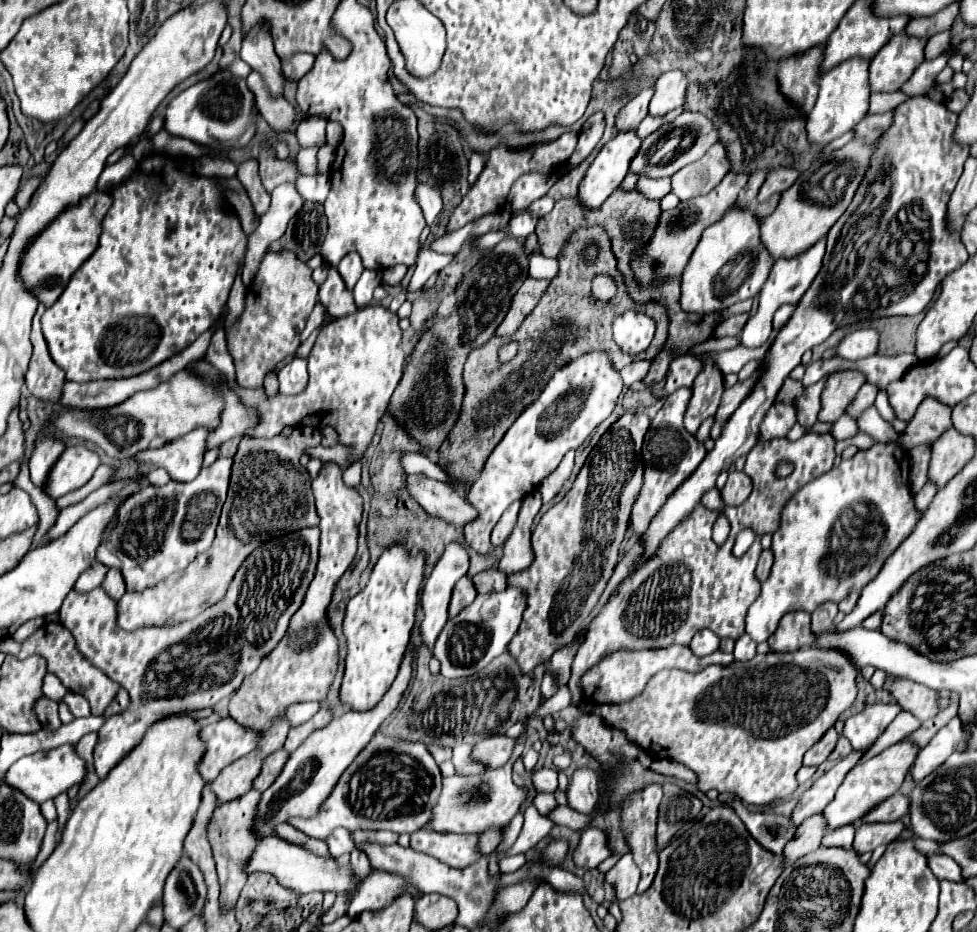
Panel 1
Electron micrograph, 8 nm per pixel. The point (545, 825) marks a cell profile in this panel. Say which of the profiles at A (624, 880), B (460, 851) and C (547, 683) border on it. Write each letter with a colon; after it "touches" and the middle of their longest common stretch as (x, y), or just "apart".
A: apart
B: apart
C: apart

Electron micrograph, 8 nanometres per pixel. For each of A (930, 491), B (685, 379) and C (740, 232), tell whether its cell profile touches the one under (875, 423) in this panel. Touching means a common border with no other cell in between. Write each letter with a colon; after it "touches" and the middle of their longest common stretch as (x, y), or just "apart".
A: apart
B: apart
C: apart

